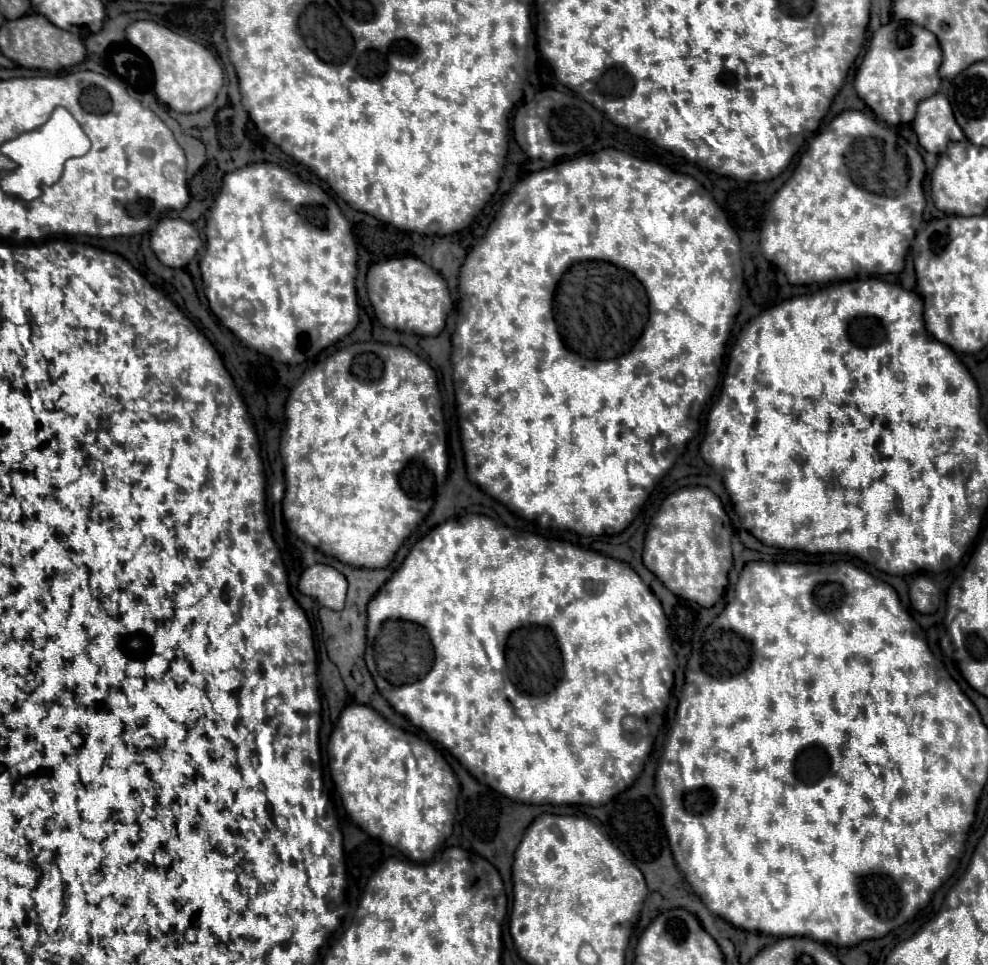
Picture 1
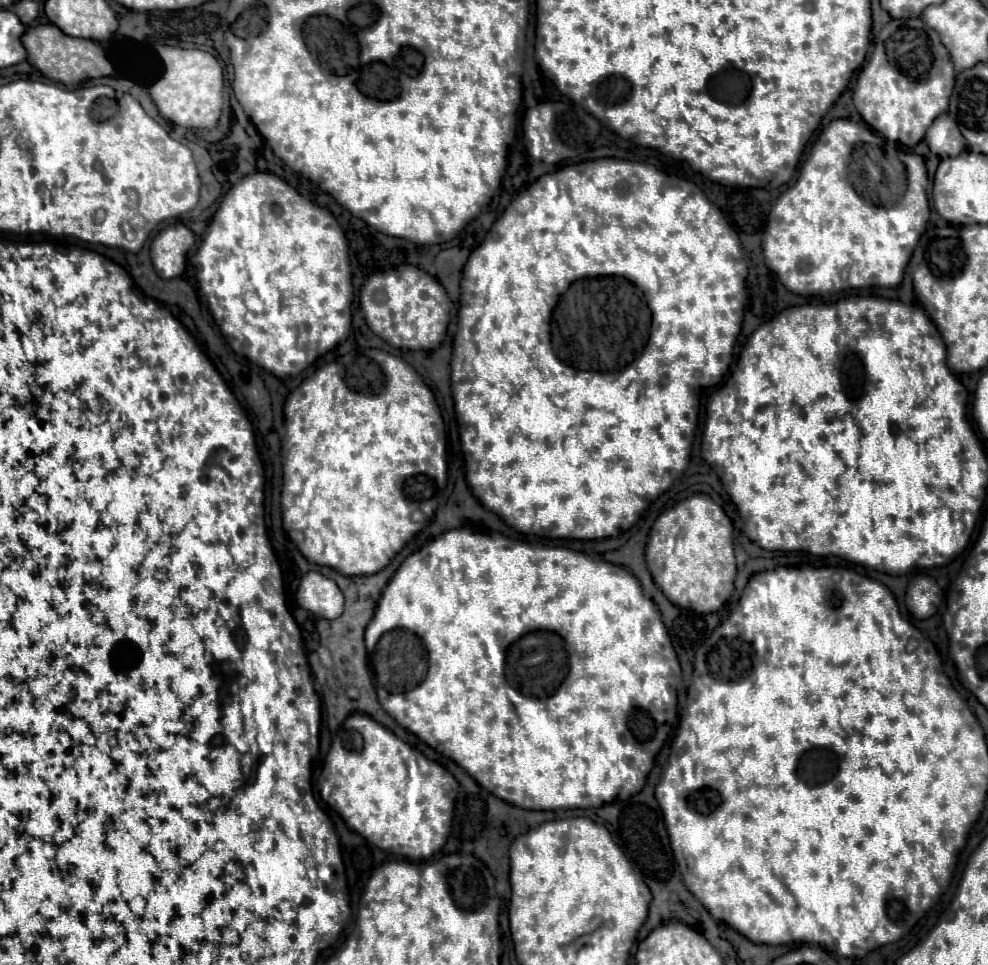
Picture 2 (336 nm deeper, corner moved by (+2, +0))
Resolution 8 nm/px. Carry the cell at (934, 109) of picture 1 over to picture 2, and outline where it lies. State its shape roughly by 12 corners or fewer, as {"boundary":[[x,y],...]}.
{"boundary":[[947,113],[927,129],[931,153],[955,157],[965,139]]}

